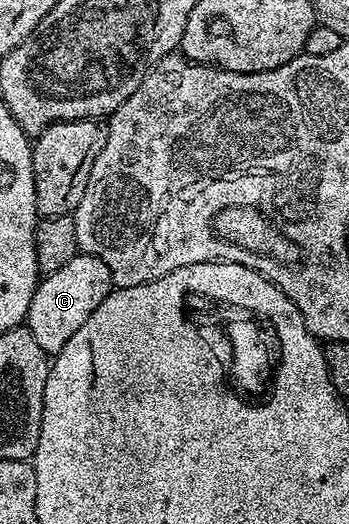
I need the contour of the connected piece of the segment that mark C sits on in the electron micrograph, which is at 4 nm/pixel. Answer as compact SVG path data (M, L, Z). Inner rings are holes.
M78 252L74 258L67 260L67 264L63 264L63 268L44 275L38 281L24 325L29 327L31 336L35 336L39 348L43 348L45 354L56 356L63 344L67 344L67 340L71 340L71 336L83 328L87 316L91 316L91 312L103 304L114 288L107 264L95 256Z

